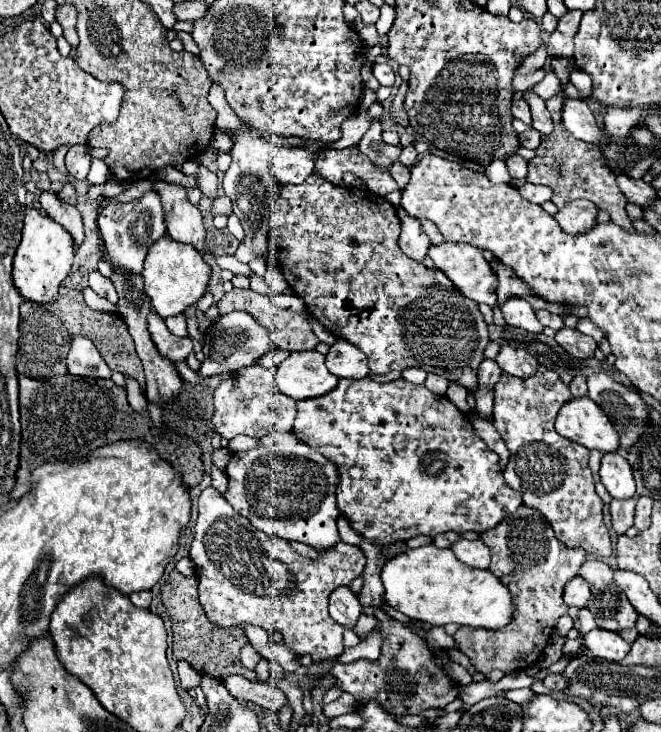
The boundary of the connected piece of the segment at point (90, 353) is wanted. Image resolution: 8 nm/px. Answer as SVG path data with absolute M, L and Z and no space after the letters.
M73 337L71 341L71 351L67 355L67 367L71 375L81 375L81 377L99 377L99 379L109 379L111 369L87 337Z

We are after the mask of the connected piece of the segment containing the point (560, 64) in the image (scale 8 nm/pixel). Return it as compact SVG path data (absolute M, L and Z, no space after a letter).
M553 57L551 59L551 69L559 77L559 81L569 79L569 67L571 67L569 59L561 59L561 57Z

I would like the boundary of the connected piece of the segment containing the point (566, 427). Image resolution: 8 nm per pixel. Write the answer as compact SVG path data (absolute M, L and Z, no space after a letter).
M589 397L569 399L569 403L563 403L555 421L555 429L563 437L585 445L587 449L609 453L617 451L619 445L619 435L609 417Z

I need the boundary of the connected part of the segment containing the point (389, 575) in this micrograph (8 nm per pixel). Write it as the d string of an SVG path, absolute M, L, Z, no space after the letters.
M423 545L387 559L381 569L385 585L385 603L429 625L469 625L485 629L501 629L511 621L513 599L505 585L489 569L473 569L461 563L451 549Z

